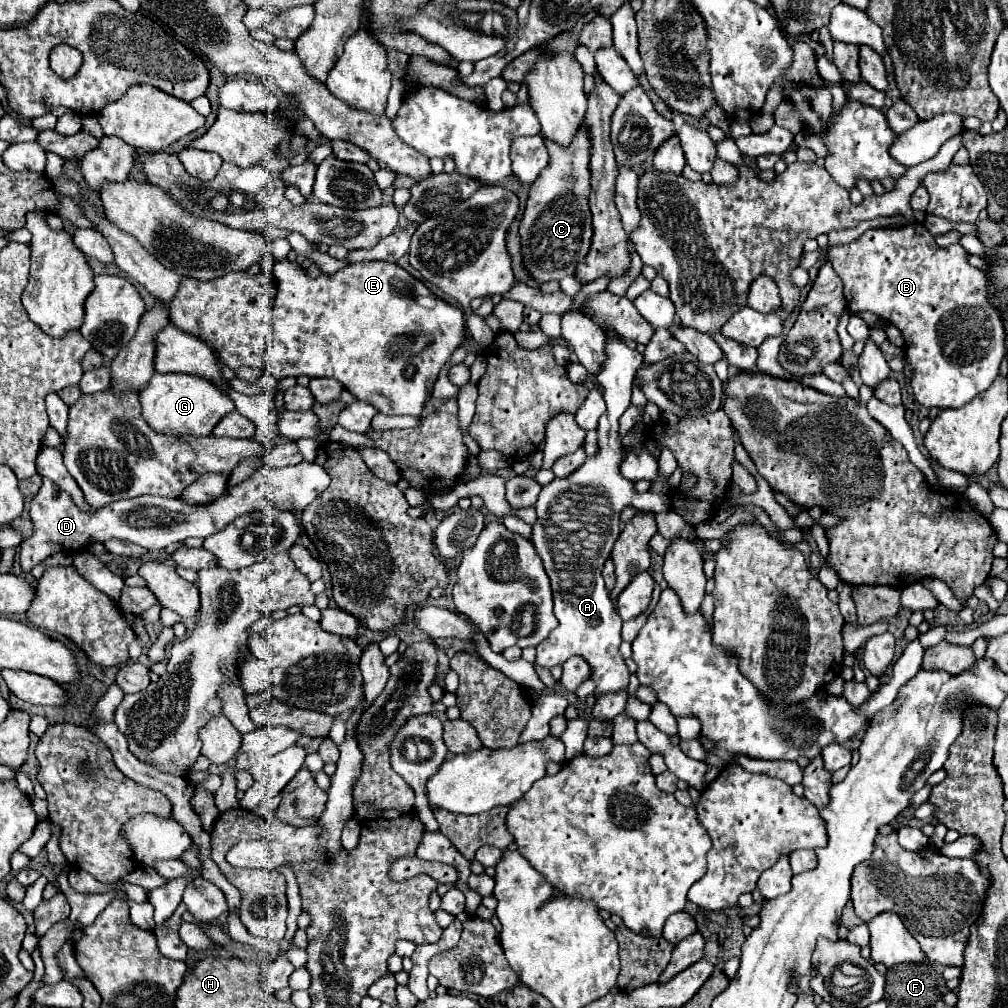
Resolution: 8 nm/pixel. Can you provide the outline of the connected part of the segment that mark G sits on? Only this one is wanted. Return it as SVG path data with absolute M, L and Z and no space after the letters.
M155 373L149 381L149 385L139 393L141 403L141 415L145 417L147 425L151 425L153 431L165 433L165 435L209 435L213 427L223 419L223 415L231 413L235 409L233 401L213 383L199 379L195 375L161 375Z

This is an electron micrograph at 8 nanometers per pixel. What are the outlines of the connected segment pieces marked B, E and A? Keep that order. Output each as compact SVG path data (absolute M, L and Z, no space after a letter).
M909 223L897 229L871 229L853 243L829 247L827 251L827 259L843 281L849 311L871 311L903 333L905 353L913 367L913 395L927 409L963 407L995 381L1005 357L1005 329L999 311L987 299L987 277L981 269L971 267L967 257L959 243L947 249L937 247L923 223Z
M281 261L275 263L275 281L277 281L277 301L275 301L275 309L273 309L273 323L275 323L275 339L271 343L271 347L265 353L265 361L269 365L271 375L281 381L285 377L297 377L297 375L307 375L307 377L335 377L337 381L343 383L343 387L355 395L361 401L371 403L379 413L383 415L413 415L419 417L423 411L425 401L429 399L429 389L437 379L437 373L441 371L443 363L449 359L449 355L463 343L463 313L445 303L443 299L439 299L437 295L433 295L419 279L415 279L413 275L409 275L405 269L401 269L395 263L385 263L385 261L371 261L367 265L349 265L343 267L341 271L337 271L335 275L319 275L315 279L307 277L303 269L299 269L297 263L291 261Z
M621 337L607 339L607 365L603 365L597 379L605 389L603 399L607 403L607 411L599 417L597 425L597 453L595 457L587 457L569 477L553 479L545 485L535 503L537 521L533 525L531 543L551 579L555 617L559 621L551 637L537 645L535 663L551 669L563 665L563 661L573 655L581 655L593 669L597 683L595 695L627 689L629 685L629 669L619 653L621 617L615 613L615 605L601 577L603 563L609 559L613 543L619 537L619 515L625 507L653 513L669 509L665 495L651 491L637 493L633 481L621 475L625 447L619 439L619 417L631 405L631 383L641 363L643 355L637 349L629 349Z

